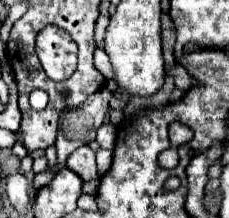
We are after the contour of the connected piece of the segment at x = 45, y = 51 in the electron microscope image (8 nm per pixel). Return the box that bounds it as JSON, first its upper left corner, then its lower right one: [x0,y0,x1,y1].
[37,26,77,82]

